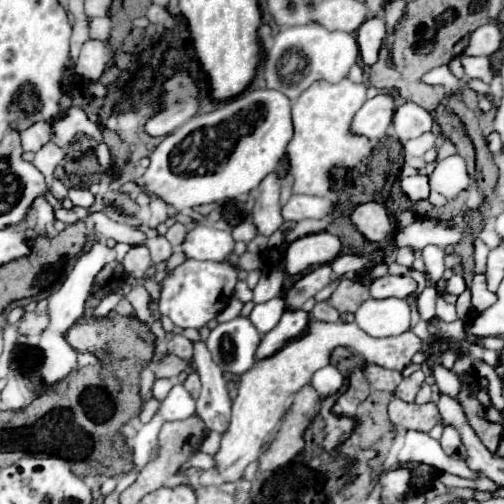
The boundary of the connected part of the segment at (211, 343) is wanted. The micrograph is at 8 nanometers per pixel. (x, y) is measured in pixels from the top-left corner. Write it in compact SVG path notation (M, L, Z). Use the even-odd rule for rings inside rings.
M235 317L219 323L205 341L215 363L231 375L243 375L255 365L255 351L261 343L261 333L247 317Z

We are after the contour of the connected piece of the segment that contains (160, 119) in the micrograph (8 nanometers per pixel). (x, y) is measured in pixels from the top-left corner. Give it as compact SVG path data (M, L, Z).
M179 71L175 77L167 79L163 97L165 109L147 121L147 133L153 137L169 135L179 129L187 119L197 115L197 93L199 87L185 71Z

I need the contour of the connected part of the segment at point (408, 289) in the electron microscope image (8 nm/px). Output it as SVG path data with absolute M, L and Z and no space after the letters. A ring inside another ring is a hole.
M385 275L375 279L369 285L371 297L375 299L387 299L387 297L399 297L399 299L407 299L409 295L413 295L417 291L417 281L411 275Z

